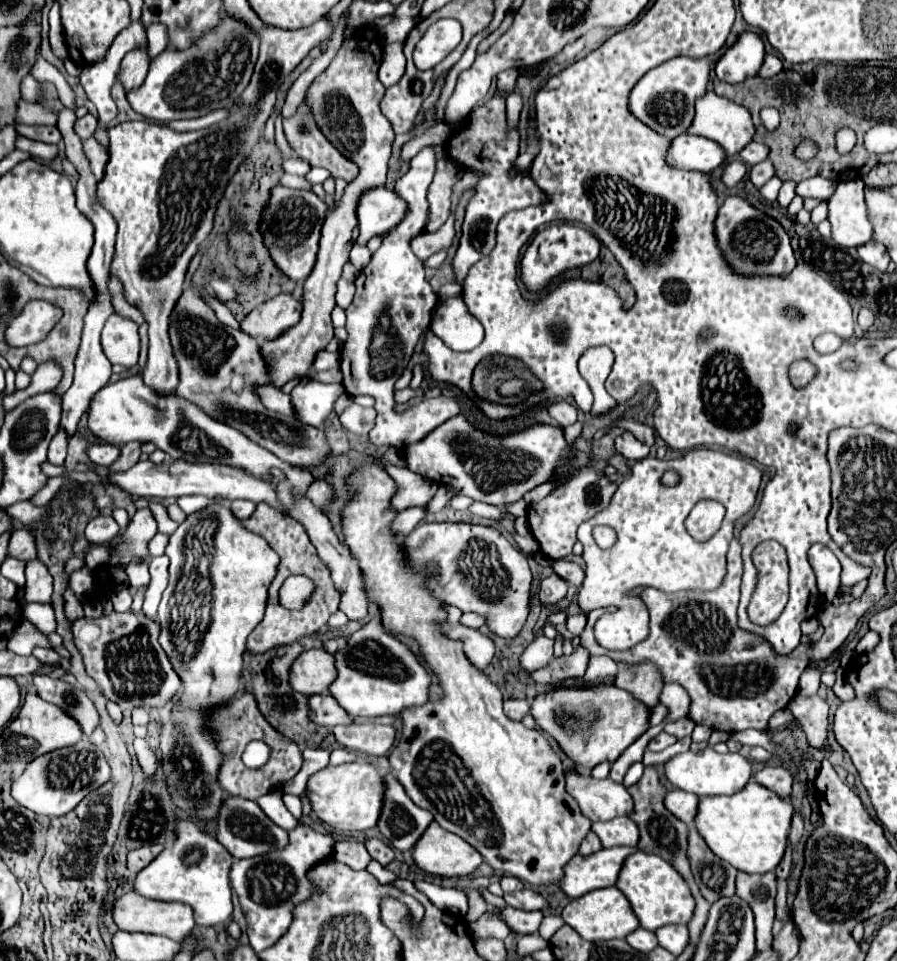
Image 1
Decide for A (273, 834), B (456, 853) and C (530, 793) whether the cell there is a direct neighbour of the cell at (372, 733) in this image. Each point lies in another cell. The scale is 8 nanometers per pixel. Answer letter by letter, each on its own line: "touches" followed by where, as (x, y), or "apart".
A: apart
B: apart
C: touches (395, 743)

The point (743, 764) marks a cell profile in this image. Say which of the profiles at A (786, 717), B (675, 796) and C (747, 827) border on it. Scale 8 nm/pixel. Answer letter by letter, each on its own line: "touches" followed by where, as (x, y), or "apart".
A: apart
B: touches (686, 790)
C: touches (730, 794)

